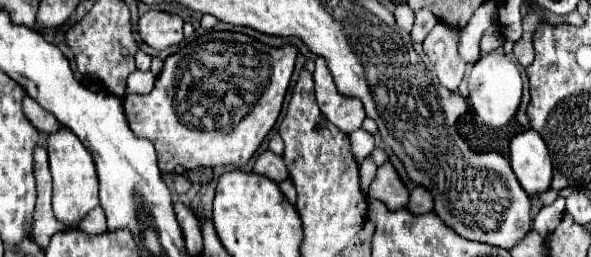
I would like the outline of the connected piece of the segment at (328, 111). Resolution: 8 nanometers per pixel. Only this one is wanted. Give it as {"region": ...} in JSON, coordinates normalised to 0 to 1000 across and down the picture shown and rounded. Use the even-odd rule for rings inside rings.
{"region":[[[535,226],[535,280],[531,280],[531,350],[535,350],[535,397],[545,428],[545,444],[575,506],[585,521],[606,506],[613,490],[613,467],[619,459],[616,412],[602,381],[585,381],[569,358],[562,288],[555,272],[555,249],[548,226]]]}

